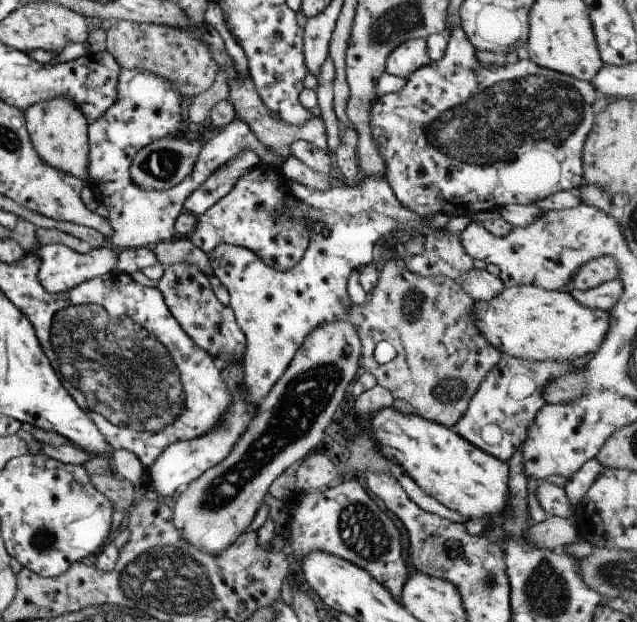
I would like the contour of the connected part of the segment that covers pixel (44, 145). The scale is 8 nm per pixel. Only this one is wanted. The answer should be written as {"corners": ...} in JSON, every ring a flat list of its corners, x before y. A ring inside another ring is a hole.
{"corners":[[52,97,40,103,32,103,30,107,26,107,23,115,30,143,42,162,83,181,86,177,86,165,88,165,88,159,86,159,88,119,84,118,82,111,66,97]]}

